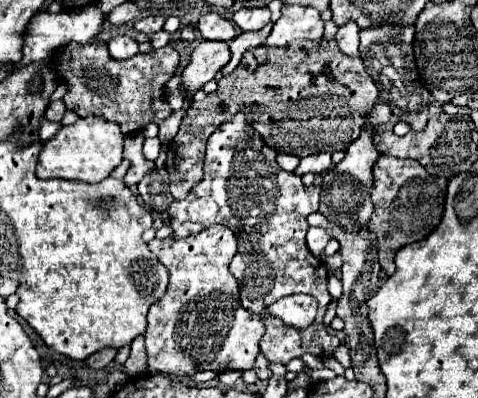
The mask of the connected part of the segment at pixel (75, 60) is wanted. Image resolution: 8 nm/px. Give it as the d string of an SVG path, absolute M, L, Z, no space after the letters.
M69 44L61 52L61 80L67 86L63 102L67 110L73 110L77 116L101 116L119 124L125 136L143 130L149 122L159 126L173 112L171 106L163 102L163 86L175 76L179 62L179 52L171 46L147 54L139 52L129 60L113 60L107 48Z

